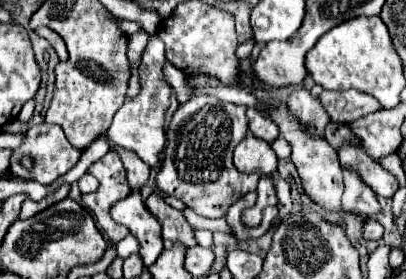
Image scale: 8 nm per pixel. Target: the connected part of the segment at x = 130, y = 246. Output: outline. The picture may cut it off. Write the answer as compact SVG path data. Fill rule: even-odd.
M127 234L127 236L117 244L117 250L119 250L119 256L121 256L121 258L127 258L129 254L133 254L133 252L139 250L139 242L137 242L137 238L133 238L131 234Z

